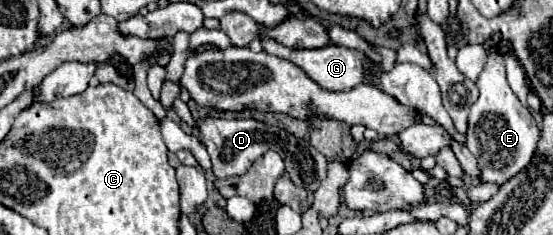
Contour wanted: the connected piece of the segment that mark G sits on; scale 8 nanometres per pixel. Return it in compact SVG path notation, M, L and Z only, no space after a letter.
M260 34L260 40L262 40L262 48L268 54L274 54L278 58L286 56L290 62L300 66L308 74L308 78L312 78L320 88L324 88L328 92L352 90L354 86L364 82L364 58L366 56L358 50L350 50L350 48L344 48L344 46L324 46L324 48L318 48L318 50L294 50L294 48L286 48L286 46L270 40L270 38L264 38L262 34Z

